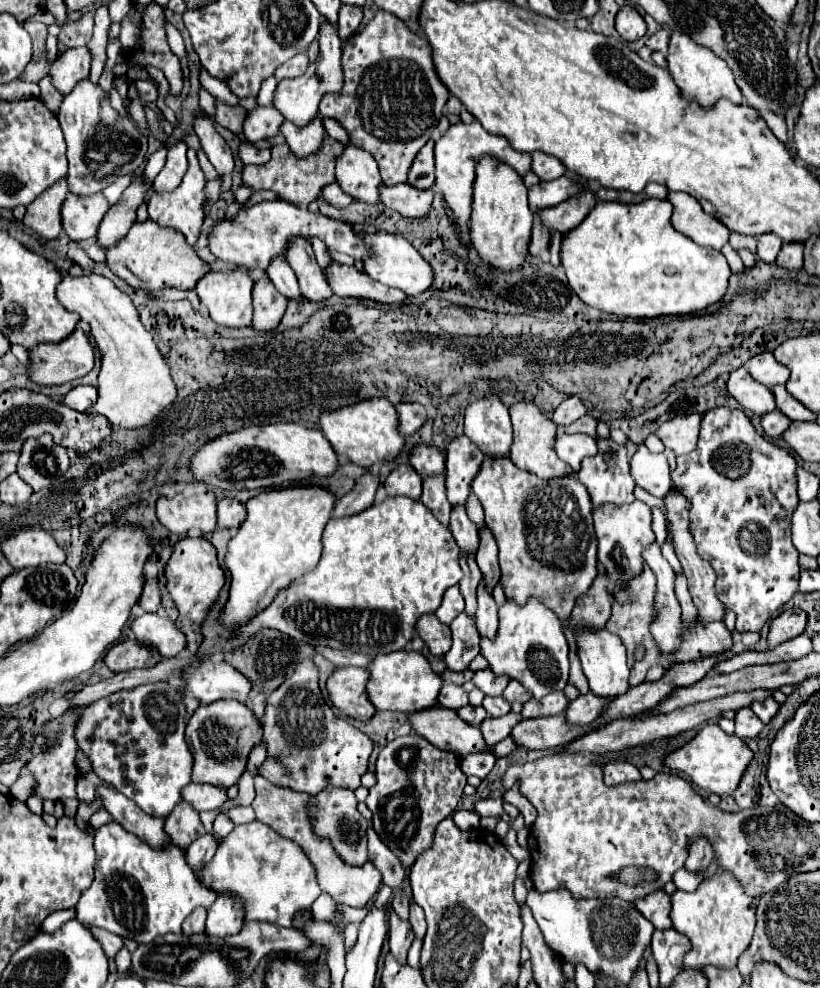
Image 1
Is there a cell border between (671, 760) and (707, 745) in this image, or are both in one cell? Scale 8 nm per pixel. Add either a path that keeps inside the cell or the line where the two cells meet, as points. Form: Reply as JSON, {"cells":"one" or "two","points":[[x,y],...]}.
{"cells":"one","points":[[688,765]]}

